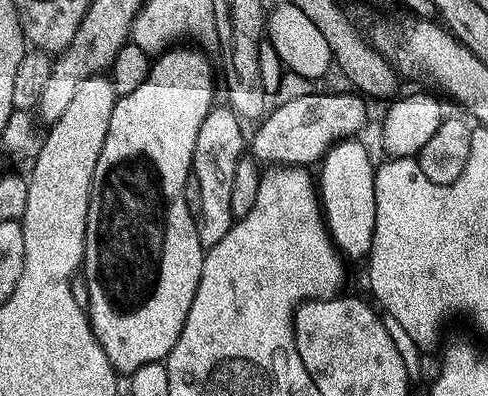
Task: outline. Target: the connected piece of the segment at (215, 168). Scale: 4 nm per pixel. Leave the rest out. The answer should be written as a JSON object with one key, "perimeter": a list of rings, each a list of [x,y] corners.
{"perimeter":[[[215,106],[200,122],[200,134],[196,134],[192,174],[200,182],[200,215],[197,217],[198,237],[203,249],[216,246],[224,234],[234,225],[232,210],[232,178],[236,174],[236,162],[244,155],[243,121],[228,106]]]}

